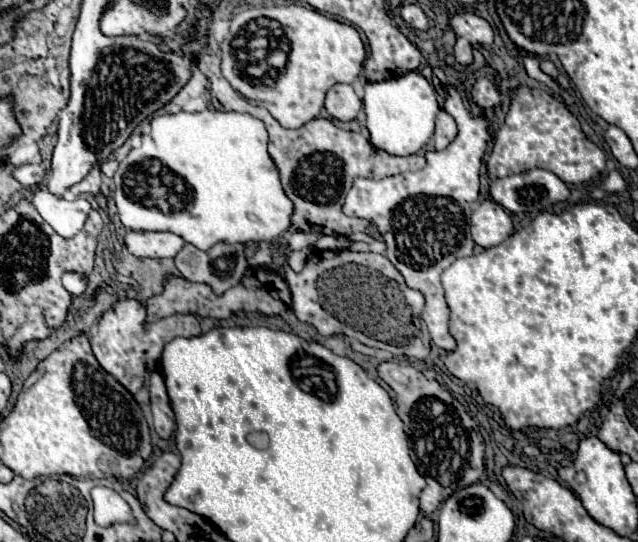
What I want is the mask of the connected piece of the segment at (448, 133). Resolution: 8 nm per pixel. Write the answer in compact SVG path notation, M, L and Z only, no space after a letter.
M441 110L435 122L435 148L445 150L455 140L455 136L457 136L455 120L445 110Z

